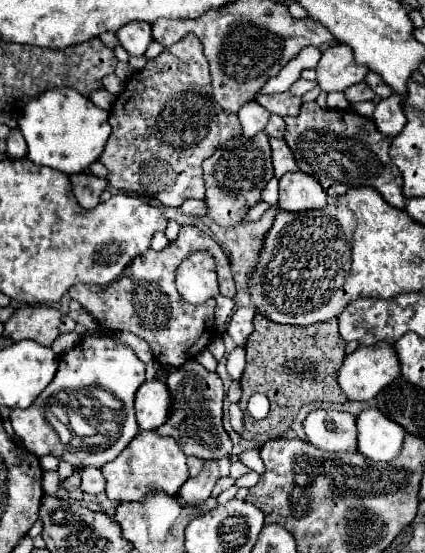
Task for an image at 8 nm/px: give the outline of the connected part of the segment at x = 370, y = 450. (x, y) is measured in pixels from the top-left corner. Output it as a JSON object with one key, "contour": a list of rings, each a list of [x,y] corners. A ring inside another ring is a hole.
{"contour":[[[377,408],[363,410],[357,416],[359,428],[359,452],[365,458],[377,462],[389,462],[399,456],[403,440],[407,436],[405,428],[397,422],[385,418]]]}

